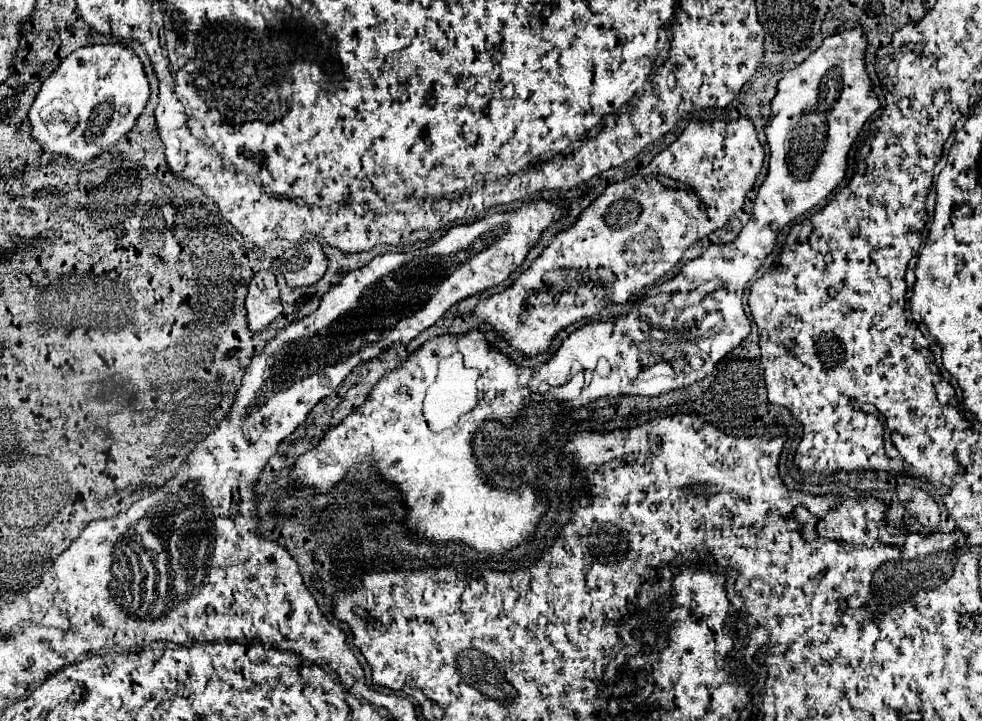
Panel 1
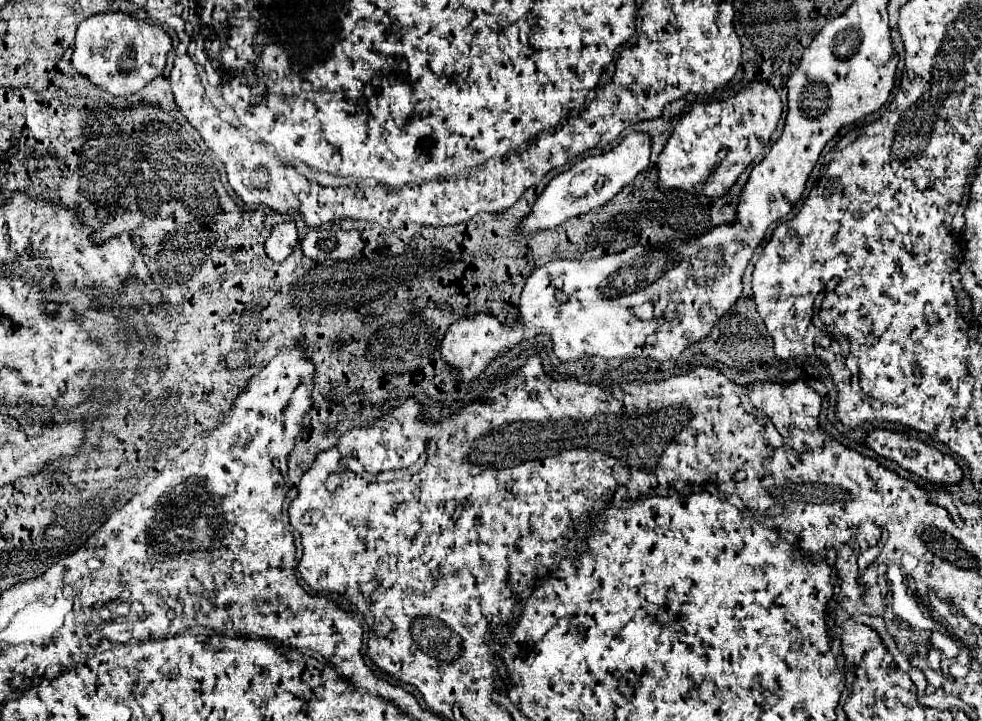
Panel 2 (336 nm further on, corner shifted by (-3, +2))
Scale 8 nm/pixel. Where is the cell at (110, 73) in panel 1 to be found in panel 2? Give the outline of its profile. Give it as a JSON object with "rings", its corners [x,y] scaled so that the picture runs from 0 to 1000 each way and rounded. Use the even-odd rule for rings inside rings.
{"rings":[[[104,17],[92,22],[79,36],[73,89],[84,105],[90,105],[102,122],[118,133],[132,133],[165,105],[169,75],[175,67],[173,61],[175,55],[171,44],[163,36],[138,28],[126,17]]]}

